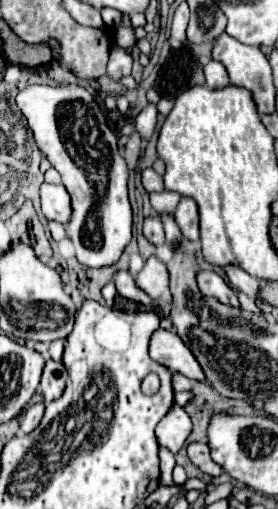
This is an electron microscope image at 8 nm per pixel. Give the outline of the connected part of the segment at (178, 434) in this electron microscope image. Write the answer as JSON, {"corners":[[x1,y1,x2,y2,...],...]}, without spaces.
{"corners":[[179,406,171,408,171,412,159,422,157,428,159,446,167,448,171,454,177,454,185,446,189,434,191,434,191,420,187,412]]}

